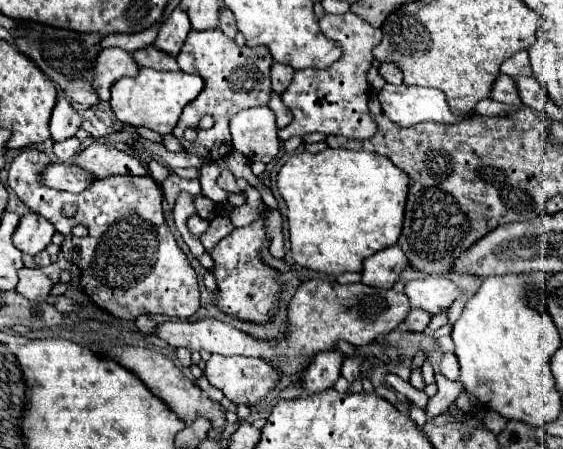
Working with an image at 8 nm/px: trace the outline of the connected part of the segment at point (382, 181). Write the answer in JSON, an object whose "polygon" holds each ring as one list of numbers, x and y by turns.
{"polygon":[[326,148,320,154,298,152,286,160,278,172,278,192,286,202,288,232,292,244,292,256,296,264,340,276,342,272,360,272,364,258,376,250,396,244,402,232,404,200,408,194,408,174,396,168,388,158,364,150,332,150]]}

